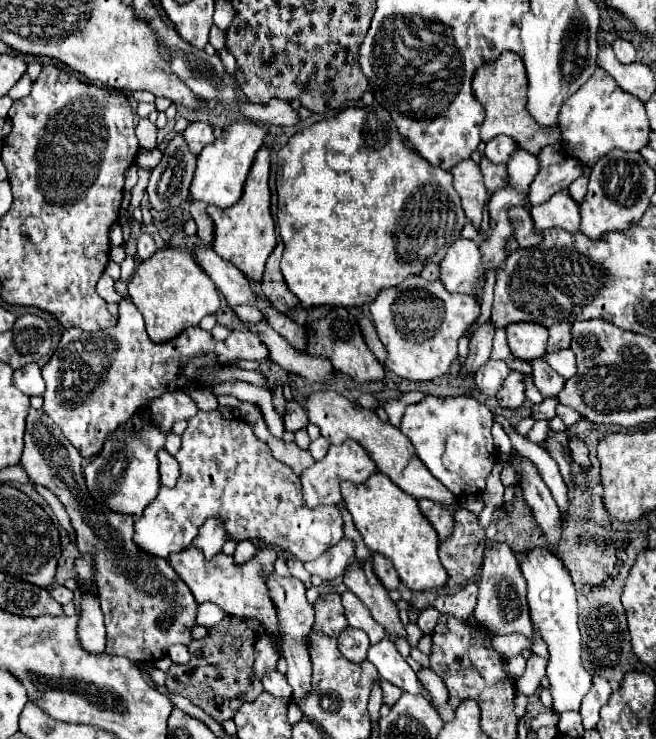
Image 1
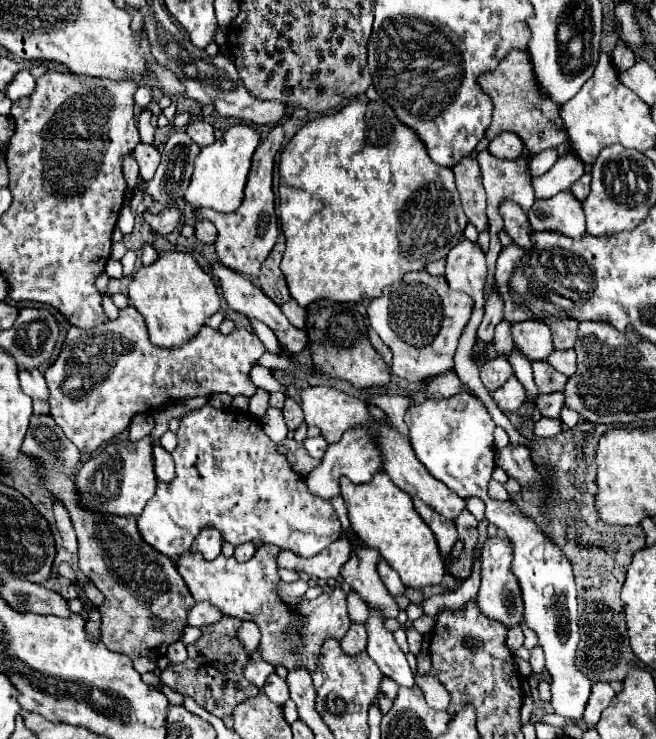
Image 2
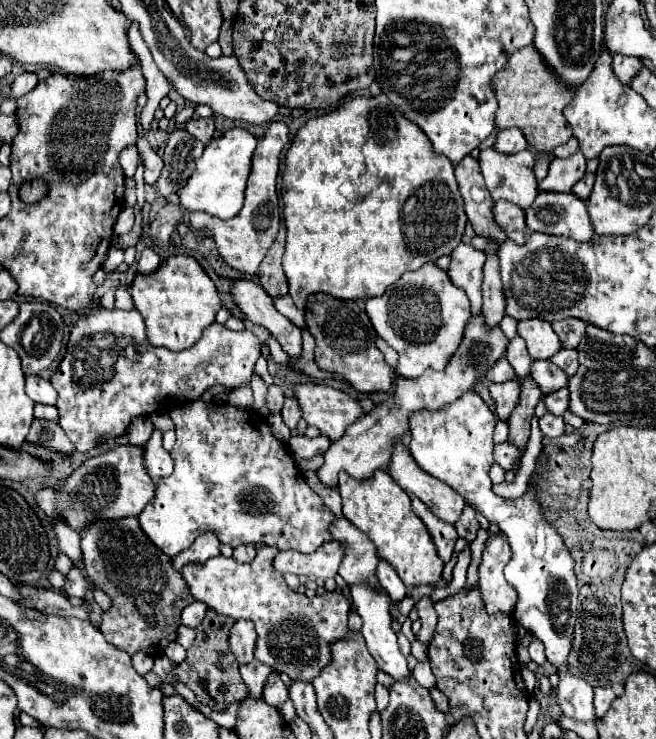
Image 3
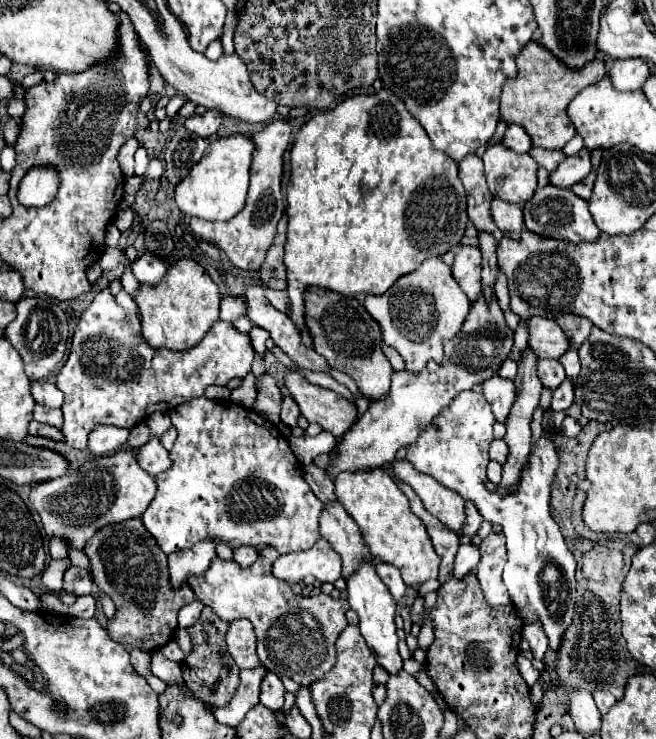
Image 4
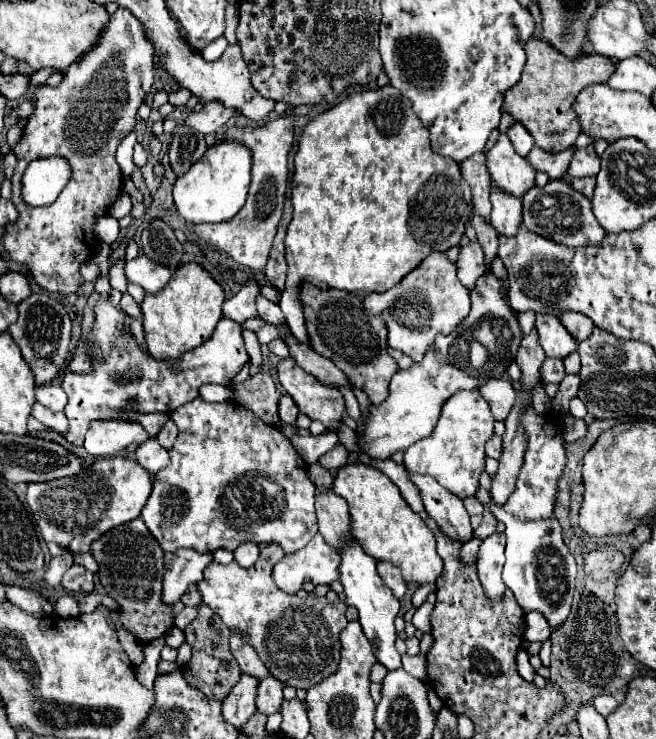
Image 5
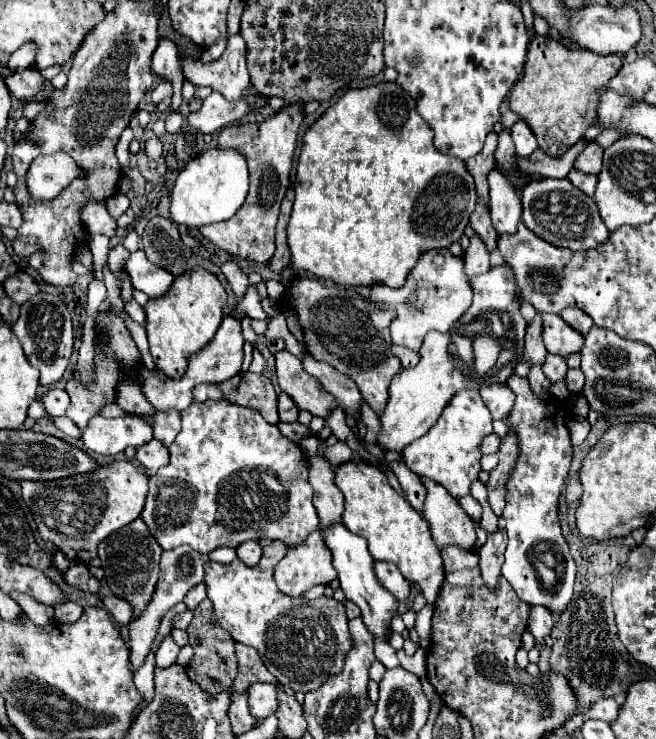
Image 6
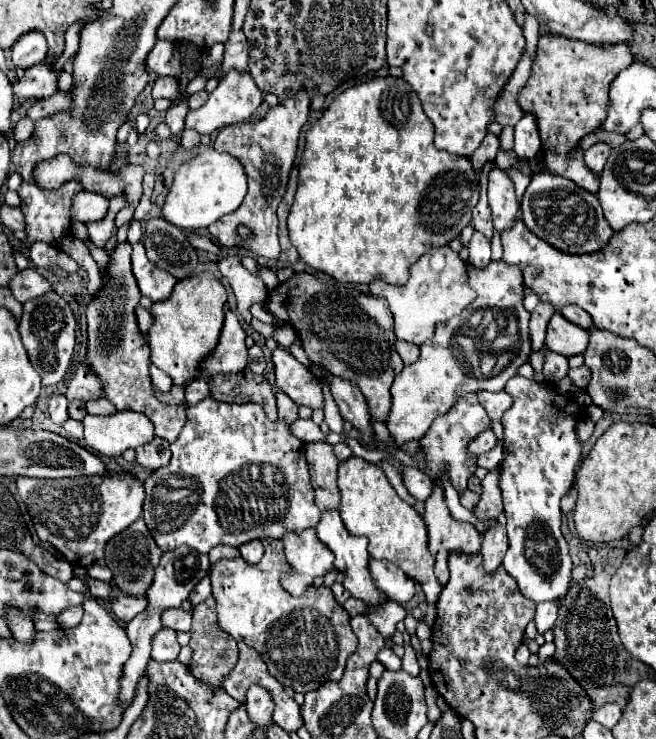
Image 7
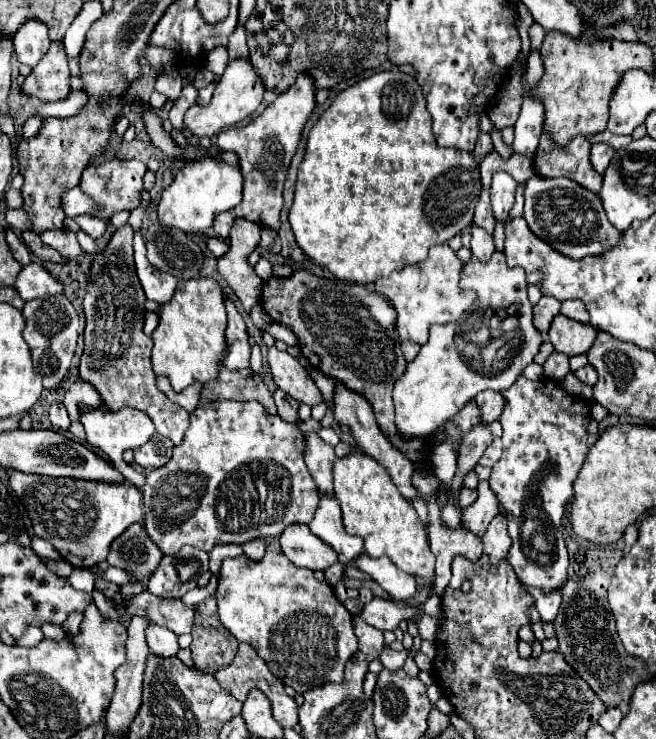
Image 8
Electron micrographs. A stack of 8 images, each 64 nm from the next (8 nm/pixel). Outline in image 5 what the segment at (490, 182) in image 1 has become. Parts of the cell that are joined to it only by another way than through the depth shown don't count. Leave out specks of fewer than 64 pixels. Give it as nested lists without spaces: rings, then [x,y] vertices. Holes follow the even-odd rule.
[[[500,134],[496,144],[488,150],[488,170],[492,180],[516,198],[522,198],[526,190],[534,186],[536,172],[526,158],[516,154],[508,134]]]

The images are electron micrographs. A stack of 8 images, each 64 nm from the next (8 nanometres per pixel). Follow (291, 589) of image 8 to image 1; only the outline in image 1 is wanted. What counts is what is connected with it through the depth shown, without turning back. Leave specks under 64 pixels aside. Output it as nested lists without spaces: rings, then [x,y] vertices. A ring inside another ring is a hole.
[[[190,546],[178,554],[168,556],[168,562],[176,570],[176,574],[188,584],[198,604],[214,602],[230,616],[238,616],[244,620],[256,618],[266,632],[272,632],[272,636],[276,636],[276,642],[280,648],[280,618],[276,616],[276,606],[272,604],[272,598],[266,586],[268,574],[274,572],[276,558],[278,558],[276,550],[266,546],[256,552],[256,556],[250,560],[250,566],[238,566],[234,564],[234,558],[226,556],[224,552],[216,554],[212,560],[204,560],[204,554],[198,548]],[[338,592],[324,594],[312,606],[314,606],[314,612],[316,612],[316,620],[314,620],[312,632],[308,634],[308,646],[310,646],[310,638],[312,638],[314,632],[338,638],[348,628],[342,598],[340,598]]]

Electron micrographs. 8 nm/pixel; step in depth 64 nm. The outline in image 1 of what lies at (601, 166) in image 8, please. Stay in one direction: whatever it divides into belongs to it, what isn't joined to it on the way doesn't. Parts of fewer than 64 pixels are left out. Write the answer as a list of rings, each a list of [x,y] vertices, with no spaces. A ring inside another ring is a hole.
[[[566,156],[562,162],[542,168],[536,174],[536,180],[530,188],[530,202],[540,204],[546,202],[556,192],[566,192],[568,186],[580,176],[582,176],[582,164],[572,156]]]

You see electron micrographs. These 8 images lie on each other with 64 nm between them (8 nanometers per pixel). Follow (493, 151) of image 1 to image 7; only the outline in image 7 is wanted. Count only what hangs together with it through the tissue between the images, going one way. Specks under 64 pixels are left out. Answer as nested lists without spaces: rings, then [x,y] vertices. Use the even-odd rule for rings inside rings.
[[[524,112],[520,122],[514,126],[514,152],[526,160],[532,160],[542,148],[540,132],[534,122],[534,116]]]

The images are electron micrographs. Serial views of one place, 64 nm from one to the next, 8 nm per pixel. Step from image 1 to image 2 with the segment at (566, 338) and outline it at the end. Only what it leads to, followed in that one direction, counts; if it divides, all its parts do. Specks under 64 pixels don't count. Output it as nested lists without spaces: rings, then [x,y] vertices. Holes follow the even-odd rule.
[[[558,320],[558,322],[550,324],[556,350],[574,348],[576,336],[578,336],[578,324],[580,324],[578,320]]]

